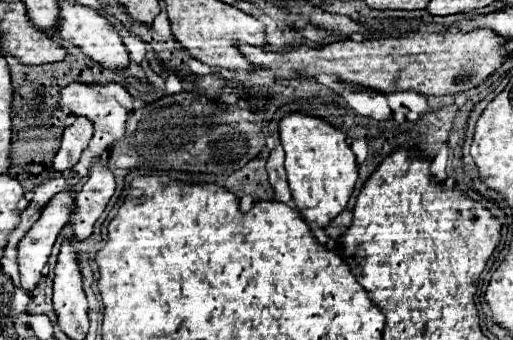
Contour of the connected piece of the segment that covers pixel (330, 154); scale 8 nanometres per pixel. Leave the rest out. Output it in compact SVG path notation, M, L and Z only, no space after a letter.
M288 114L280 122L280 142L286 152L288 184L296 210L308 224L326 228L346 208L358 180L358 164L346 142L346 134L322 118Z

